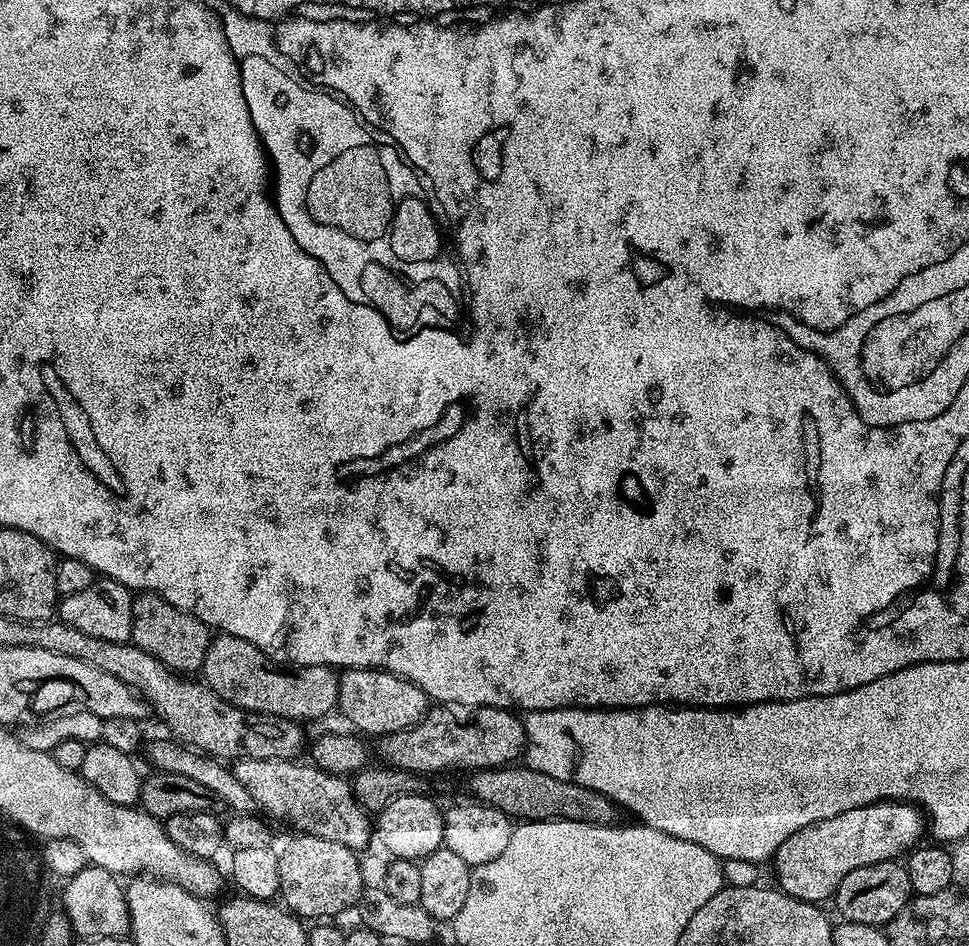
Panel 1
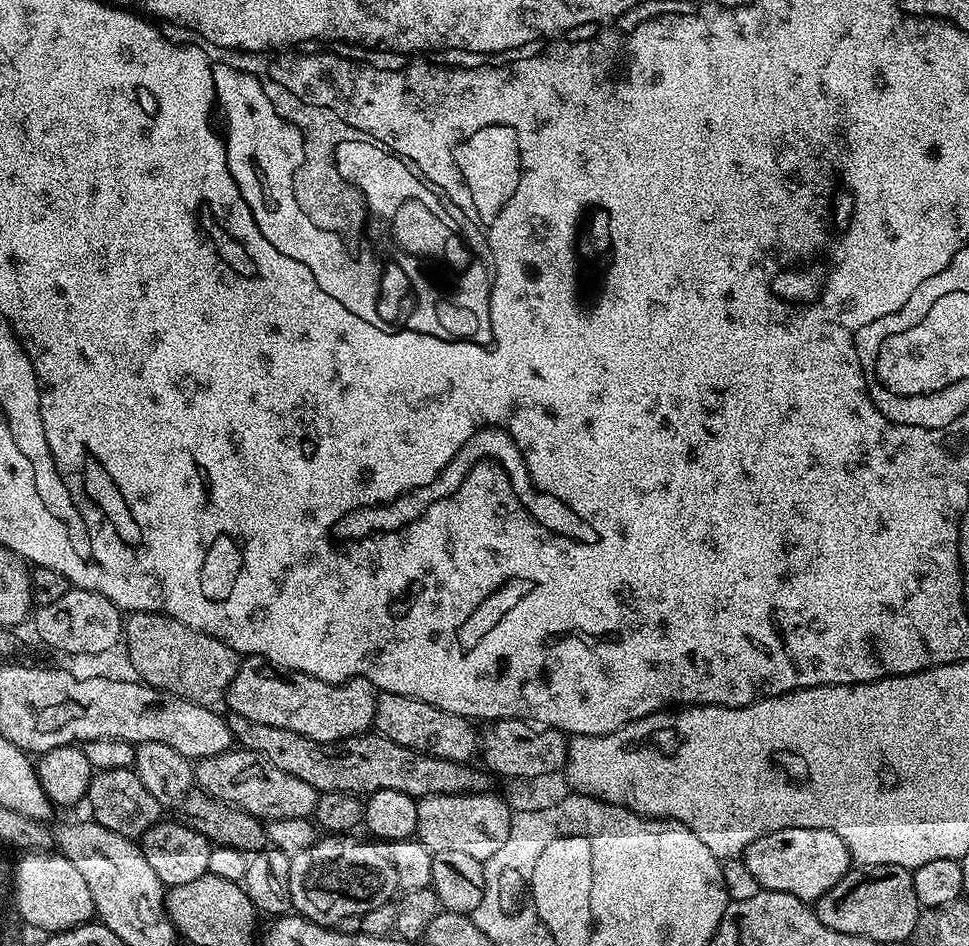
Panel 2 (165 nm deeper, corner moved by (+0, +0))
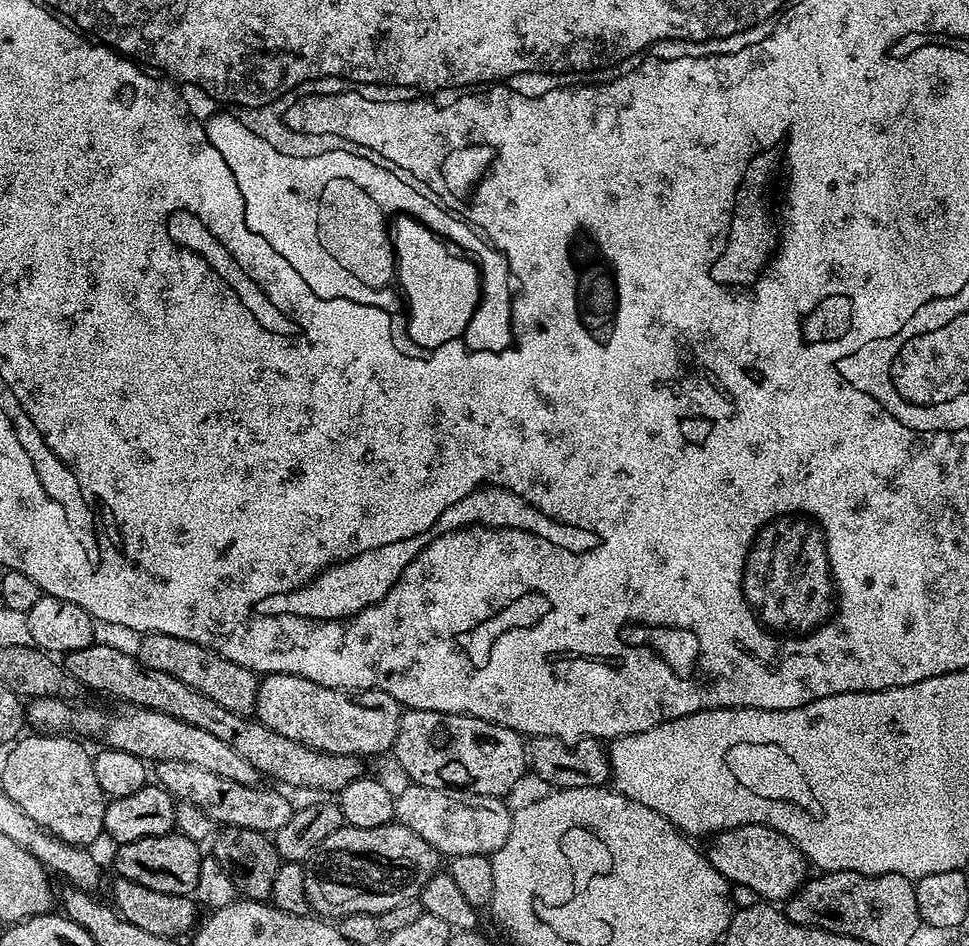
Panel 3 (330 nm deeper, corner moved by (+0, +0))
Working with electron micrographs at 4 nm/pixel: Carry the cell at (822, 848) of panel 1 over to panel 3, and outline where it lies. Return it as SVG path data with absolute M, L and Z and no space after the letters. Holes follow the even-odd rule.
M743 824L737 828L727 828L725 832L715 833L710 843L712 845L706 848L708 861L732 884L750 886L750 890L768 902L787 901L804 885L810 872L810 865L798 845L765 824Z

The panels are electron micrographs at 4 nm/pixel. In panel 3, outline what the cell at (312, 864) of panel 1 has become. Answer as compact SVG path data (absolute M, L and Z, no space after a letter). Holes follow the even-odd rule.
M399 822L377 828L339 828L307 861L304 873L308 907L324 918L391 910L398 902L419 897L428 877L435 876L441 867L440 860L441 853Z

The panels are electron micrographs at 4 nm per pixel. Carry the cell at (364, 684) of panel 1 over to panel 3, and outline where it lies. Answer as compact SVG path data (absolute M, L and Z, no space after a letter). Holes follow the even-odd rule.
M409 708L401 711L400 721L398 722L398 734L396 740L392 744L392 752L396 760L400 763L400 768L409 777L411 783L421 784L422 786L430 786L431 788L458 788L466 792L477 792L478 794L486 794L487 796L507 797L507 792L523 778L524 772L526 776L526 761L524 758L525 737L519 732L515 732L512 728L504 728L501 724L491 724L489 720L479 720L473 716L466 716L462 712L435 712L434 710L422 710L421 708Z

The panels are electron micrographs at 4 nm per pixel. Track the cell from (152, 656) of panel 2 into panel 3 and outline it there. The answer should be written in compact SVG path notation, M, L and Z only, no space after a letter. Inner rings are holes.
M149 632L141 635L139 640L138 659L141 664L154 670L162 670L162 674L170 674L170 678L178 678L178 682L186 682L186 686L206 694L206 698L214 698L218 706L231 712L248 714L255 709L260 680L257 673L251 672L246 666L238 666L238 662L230 662L230 658L198 642L174 638L170 634Z

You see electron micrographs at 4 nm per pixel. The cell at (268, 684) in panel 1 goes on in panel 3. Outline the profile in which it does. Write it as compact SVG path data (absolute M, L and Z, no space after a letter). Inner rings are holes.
M269 672L260 680L254 716L274 734L339 756L380 756L392 752L402 705L377 688L345 690L322 686L310 678Z

